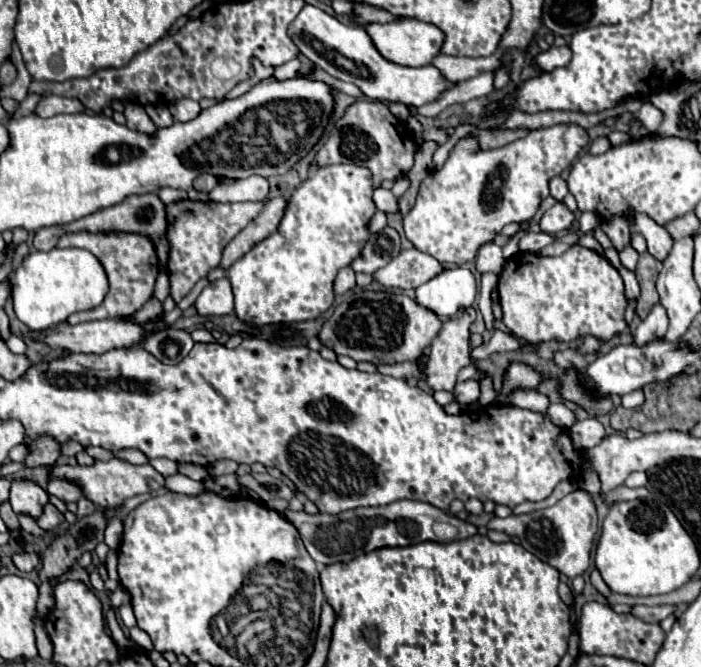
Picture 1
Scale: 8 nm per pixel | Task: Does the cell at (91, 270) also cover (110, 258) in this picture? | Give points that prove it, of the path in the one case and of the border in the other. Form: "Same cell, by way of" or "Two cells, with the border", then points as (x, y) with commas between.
Two cells, with the border (58, 249), (82, 248), (83, 250), (88, 250), (101, 262), (102, 267), (105, 269), (109, 291), (99, 306), (92, 310), (87, 310)

